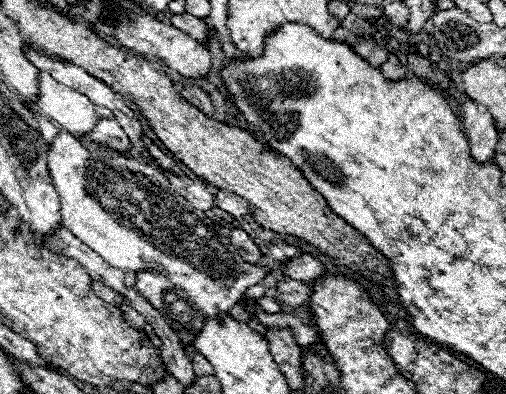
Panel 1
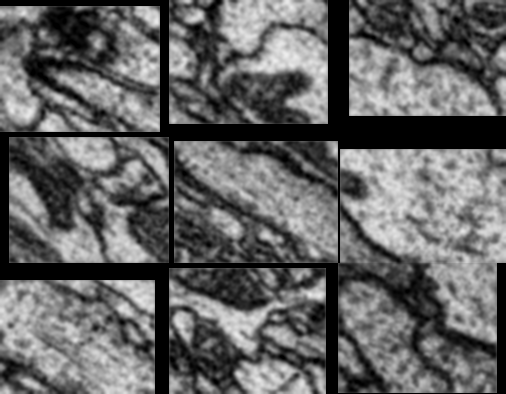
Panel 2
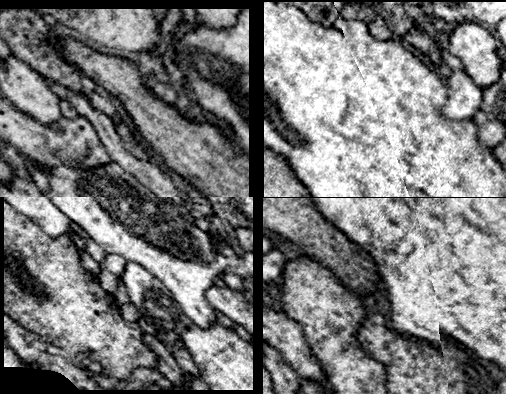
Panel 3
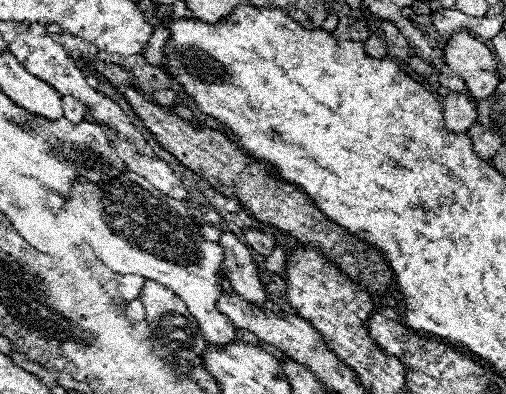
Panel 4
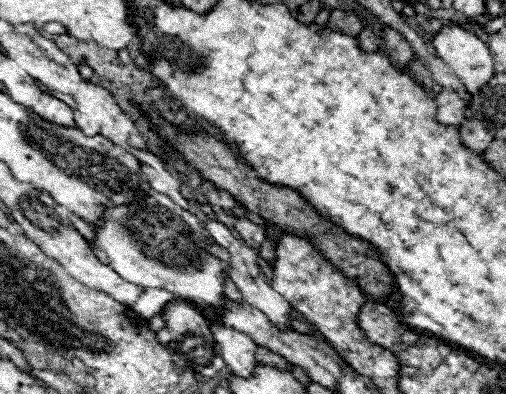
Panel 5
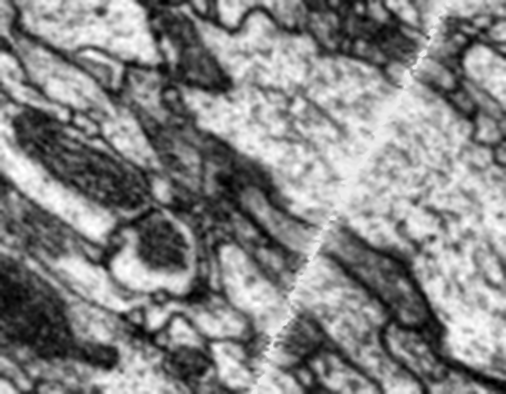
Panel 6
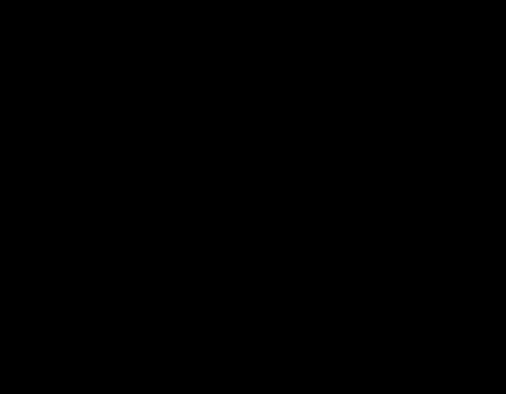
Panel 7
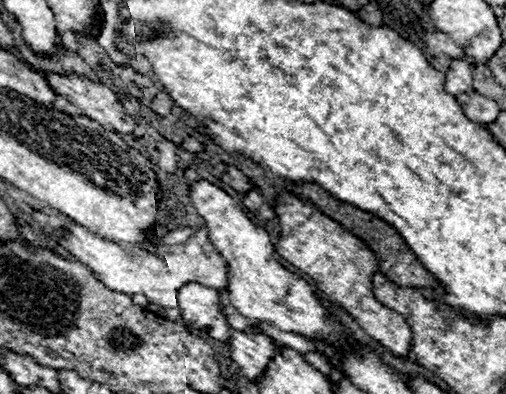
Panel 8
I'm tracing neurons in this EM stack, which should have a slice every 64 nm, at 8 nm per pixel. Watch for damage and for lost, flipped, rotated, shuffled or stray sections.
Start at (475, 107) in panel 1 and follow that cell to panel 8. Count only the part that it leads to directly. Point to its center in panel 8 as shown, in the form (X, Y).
(459, 77)

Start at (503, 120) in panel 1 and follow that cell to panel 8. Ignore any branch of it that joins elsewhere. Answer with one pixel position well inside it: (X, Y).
(462, 13)

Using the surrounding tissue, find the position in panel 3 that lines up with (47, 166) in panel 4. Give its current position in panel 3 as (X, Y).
(40, 158)

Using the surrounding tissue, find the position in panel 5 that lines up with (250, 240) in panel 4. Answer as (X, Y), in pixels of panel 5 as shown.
(242, 235)

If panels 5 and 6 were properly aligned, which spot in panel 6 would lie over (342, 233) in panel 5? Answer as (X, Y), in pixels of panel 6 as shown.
(368, 250)

